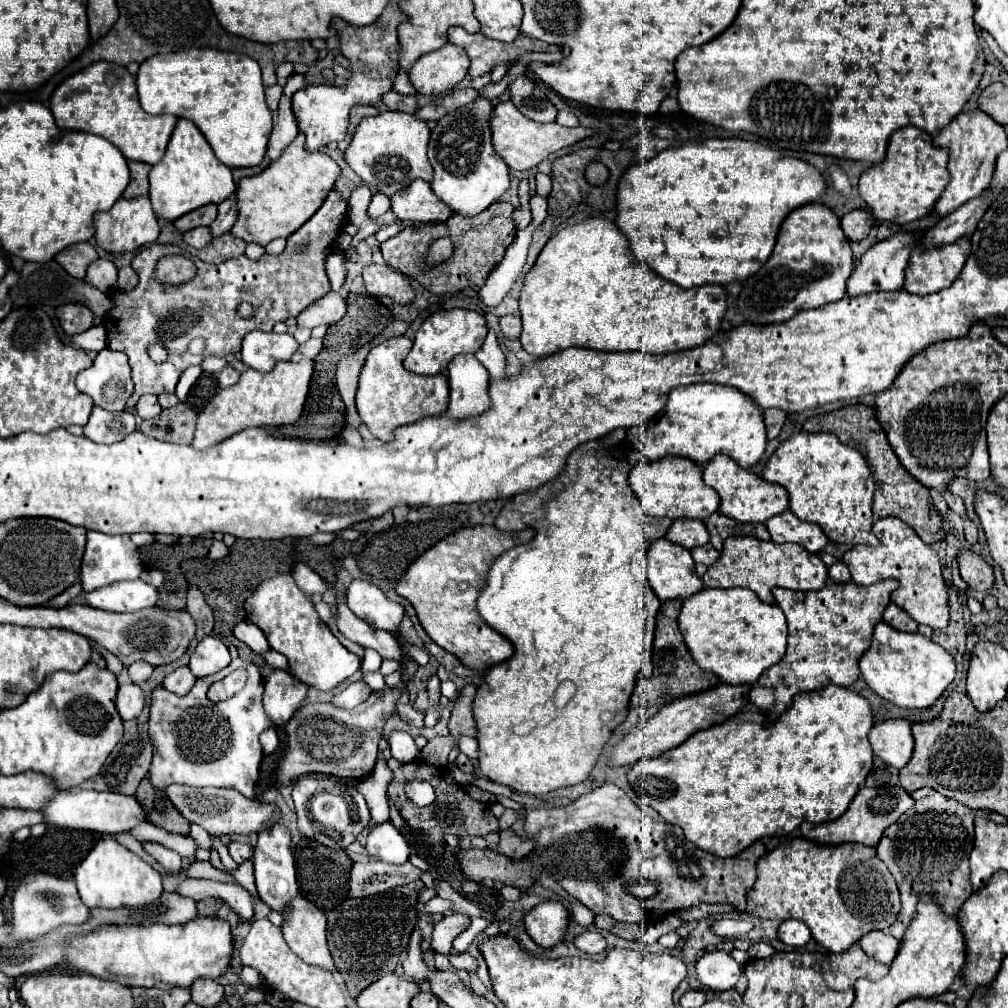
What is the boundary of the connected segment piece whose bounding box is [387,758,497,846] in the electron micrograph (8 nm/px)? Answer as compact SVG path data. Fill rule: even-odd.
M387 760L387 766L391 768L393 772L393 780L389 784L389 790L387 794L391 796L391 800L395 802L395 806L399 808L401 816L409 822L409 826L413 826L415 830L421 830L427 838L427 842L431 846L441 846L443 844L443 834L449 832L453 836L485 836L489 832L495 832L497 830L497 818L491 814L491 810L487 810L487 804L481 804L477 800L473 800L449 774L447 768L437 768L437 766L431 766L423 760L415 760L415 762L409 762L409 764L399 764L397 760ZM409 780L425 780L429 782L433 788L435 788L435 802L429 804L429 806L415 806L407 796L405 796L405 784Z

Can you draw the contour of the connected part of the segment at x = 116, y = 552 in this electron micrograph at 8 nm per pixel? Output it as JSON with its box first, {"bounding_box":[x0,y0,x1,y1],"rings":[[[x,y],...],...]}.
{"bounding_box":[81,532,143,592],"rings":[[[87,532],[87,548],[81,564],[81,584],[85,592],[97,590],[101,586],[119,582],[119,580],[137,580],[143,572],[139,548],[131,542],[131,536],[107,536],[101,532]]]}

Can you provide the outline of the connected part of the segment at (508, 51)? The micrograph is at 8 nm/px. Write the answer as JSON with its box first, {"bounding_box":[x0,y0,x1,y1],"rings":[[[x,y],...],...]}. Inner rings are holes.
{"bounding_box":[449,28,555,76],"rings":[[[449,28],[449,42],[455,46],[461,46],[467,52],[467,56],[471,58],[471,66],[469,66],[471,76],[489,74],[499,64],[513,64],[525,52],[555,50],[554,45],[534,40],[523,34],[517,36],[515,42],[505,44],[499,40],[491,40],[491,38],[483,36],[481,32],[469,34],[463,28]]]}

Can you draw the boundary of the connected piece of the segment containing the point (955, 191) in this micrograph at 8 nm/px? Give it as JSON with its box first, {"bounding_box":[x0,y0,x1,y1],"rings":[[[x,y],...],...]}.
{"bounding_box":[933,108,1007,216],"rings":[[[975,108],[975,110],[959,112],[933,138],[933,142],[935,142],[935,146],[943,146],[943,148],[951,150],[951,158],[947,164],[949,174],[951,174],[951,182],[947,184],[947,188],[943,190],[939,200],[935,202],[935,212],[939,216],[947,216],[955,208],[965,204],[967,200],[979,196],[989,186],[993,172],[995,172],[997,156],[999,156],[999,152],[1003,152],[1007,148],[1007,134],[1005,134],[1005,128],[999,126],[997,122],[993,122],[993,118],[989,114]]]}

